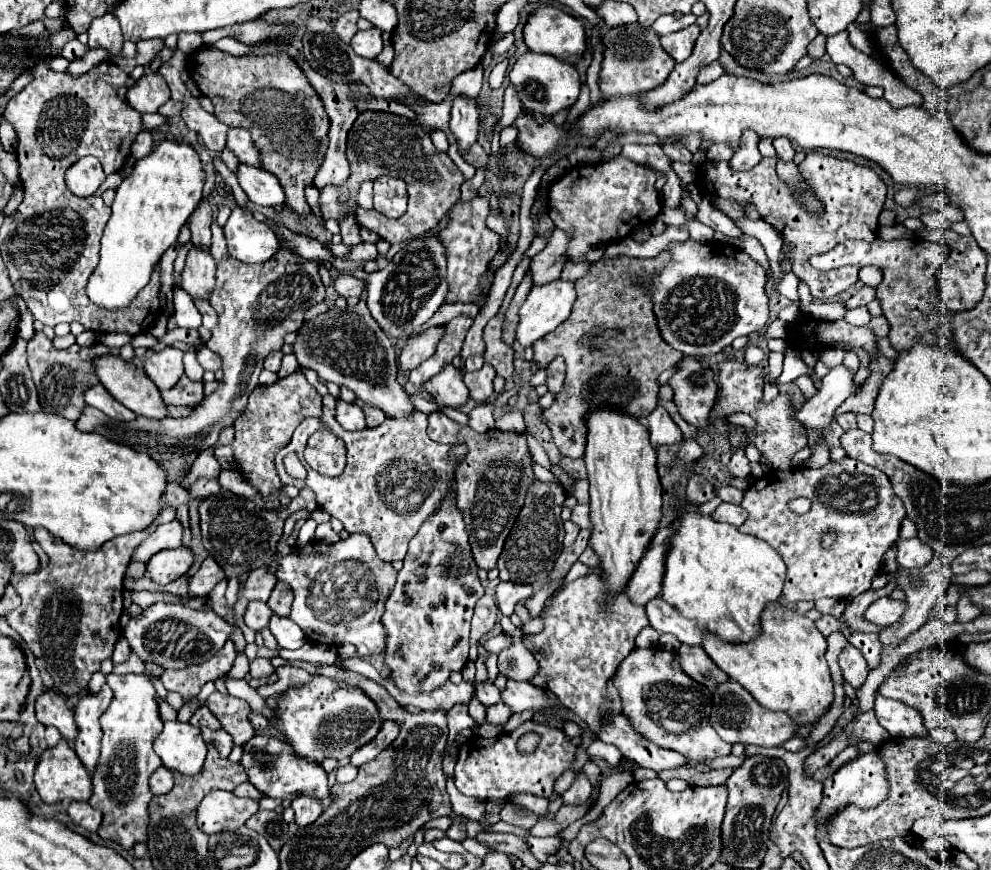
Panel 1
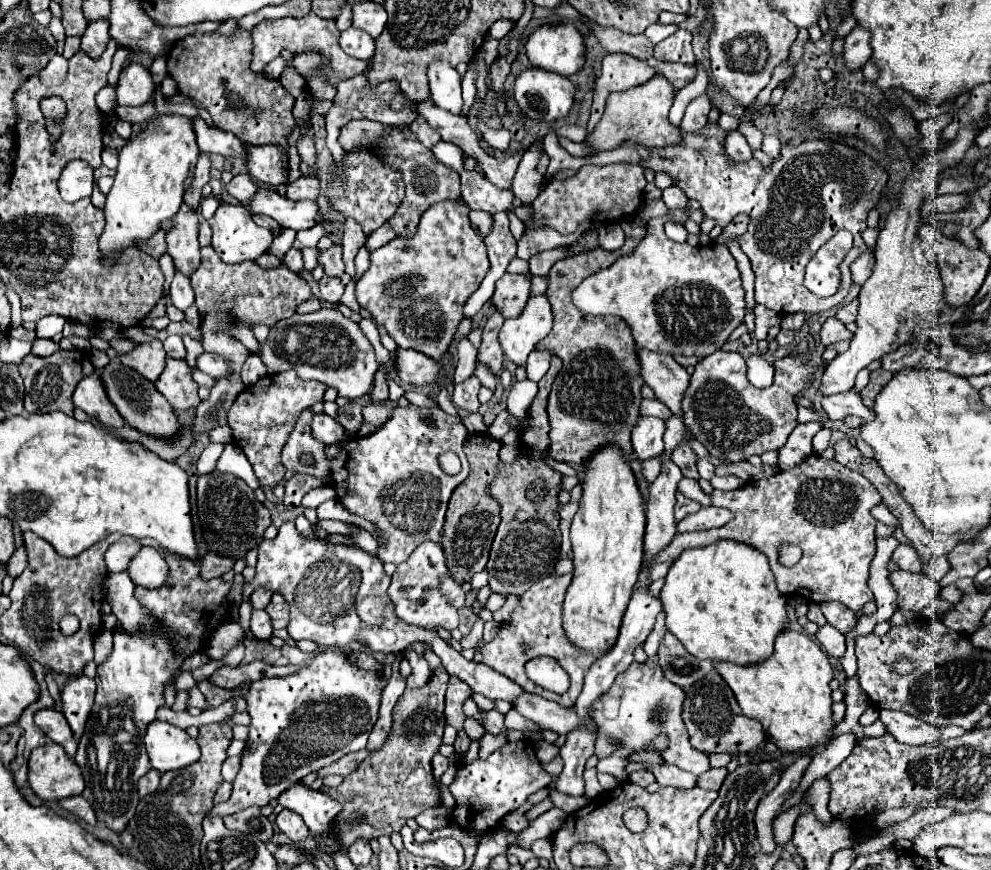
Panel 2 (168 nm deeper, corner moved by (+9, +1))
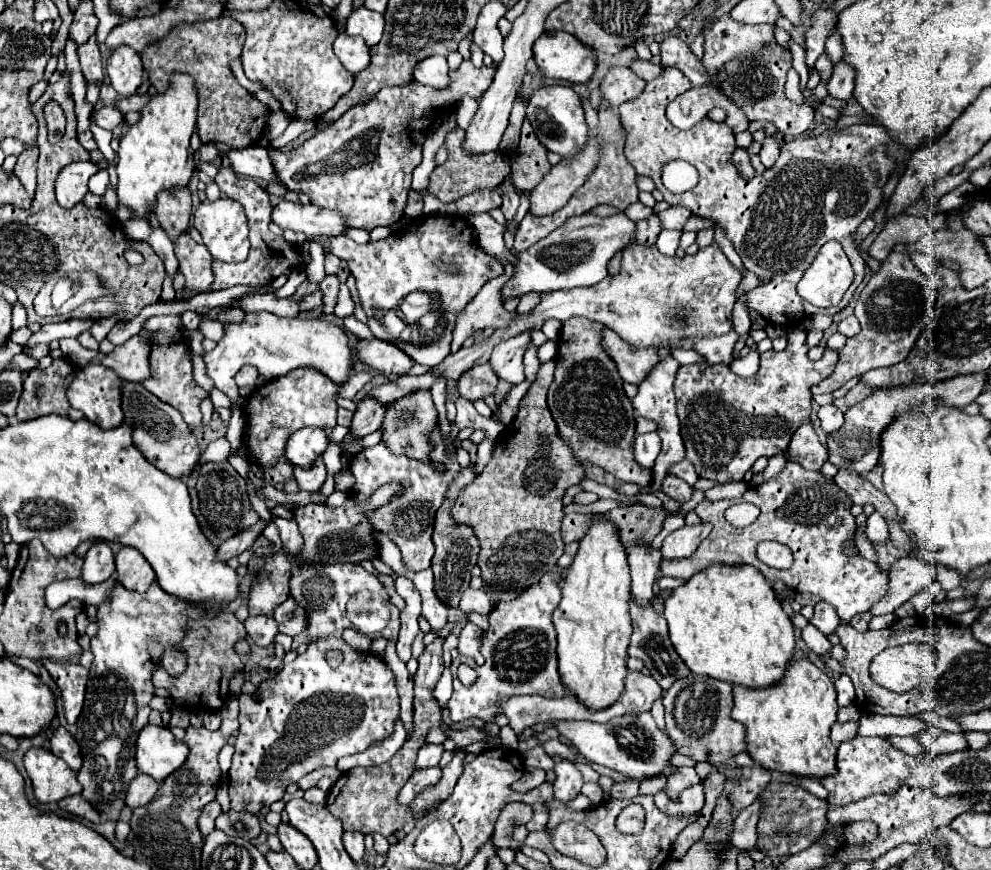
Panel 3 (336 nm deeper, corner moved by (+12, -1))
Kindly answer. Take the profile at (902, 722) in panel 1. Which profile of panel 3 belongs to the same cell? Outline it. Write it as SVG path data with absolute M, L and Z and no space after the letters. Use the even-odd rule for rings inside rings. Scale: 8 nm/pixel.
M929 726L927 730L915 734L913 738L923 746L925 756L929 756L929 758L967 748L967 740L963 738L963 734L947 732L947 730L935 728L935 726Z

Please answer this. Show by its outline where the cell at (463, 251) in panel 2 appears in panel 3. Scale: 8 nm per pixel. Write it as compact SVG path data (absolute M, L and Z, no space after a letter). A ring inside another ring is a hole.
M423 216L423 218L415 218L407 226L395 230L393 234L389 234L385 240L367 242L363 246L355 244L347 236L315 236L315 242L327 244L329 250L335 256L347 260L349 270L351 270L351 274L357 280L357 292L359 292L361 306L363 306L365 314L369 316L367 324L369 324L371 332L375 334L375 338L379 338L379 340L391 340L391 344L397 344L397 340L387 334L385 326L381 324L381 318L377 318L377 316L385 314L391 308L397 308L399 302L407 294L411 294L415 290L423 290L423 292L431 292L431 294L435 294L435 298L439 298L439 306L443 306L443 320L445 320L441 338L437 342L433 342L433 344L427 344L427 346L419 346L419 348L413 346L413 350L403 350L417 364L423 364L423 366L429 366L429 368L437 366L449 354L451 334L453 334L453 328L455 328L455 316L459 316L459 312L463 312L463 308L467 308L467 304L477 296L477 292L483 288L483 284L487 280L497 278L499 274L503 274L503 266L495 258L485 254L479 246L475 246L475 236L471 232L471 226L461 216L455 216L455 218L453 216Z

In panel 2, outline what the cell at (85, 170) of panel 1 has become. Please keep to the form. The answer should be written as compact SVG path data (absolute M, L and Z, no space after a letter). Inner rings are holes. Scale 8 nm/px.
M74 160L68 162L68 166L62 170L58 180L60 196L66 202L78 202L80 198L86 198L94 190L94 174L88 162Z

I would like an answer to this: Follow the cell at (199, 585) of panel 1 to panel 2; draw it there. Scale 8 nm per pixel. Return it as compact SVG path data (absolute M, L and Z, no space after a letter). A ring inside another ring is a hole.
M210 552L206 554L202 560L200 560L200 576L204 580L210 580L210 578L220 578L226 570L230 570L234 566L234 558L228 558L228 556L222 556L222 554L216 554L216 552Z

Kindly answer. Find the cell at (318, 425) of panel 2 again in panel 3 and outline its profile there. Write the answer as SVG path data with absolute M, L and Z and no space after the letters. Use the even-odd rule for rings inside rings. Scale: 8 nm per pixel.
M301 428L295 432L285 448L285 458L299 468L309 468L319 454L329 446L329 438L321 428Z

